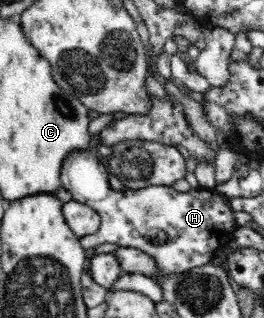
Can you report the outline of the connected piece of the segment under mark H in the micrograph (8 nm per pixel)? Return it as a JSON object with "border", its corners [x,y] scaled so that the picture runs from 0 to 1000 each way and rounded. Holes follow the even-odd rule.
{"border":[[[295,472],[261,481],[231,525],[239,588],[273,610],[277,629],[333,645],[379,682],[371,726],[299,752],[311,777],[341,789],[367,770],[386,770],[386,764],[432,764],[432,770],[473,780],[523,783],[576,805],[576,818],[591,830],[591,849],[598,849],[598,871],[583,871],[583,877],[542,858],[466,855],[413,915],[439,915],[439,909],[527,915],[557,928],[580,950],[610,950],[621,943],[617,877],[629,868],[686,862],[739,840],[795,830],[795,821],[818,808],[818,796],[867,770],[886,730],[905,714],[894,704],[879,648],[871,648],[875,626],[856,623],[848,610],[833,610],[833,601],[814,591],[792,594],[758,585],[754,591],[723,591],[712,607],[682,607],[652,585],[614,582],[542,588],[527,597],[477,588],[458,597],[432,597],[409,579],[409,547],[394,506],[345,472]],[[602,726],[629,733],[621,755],[602,755]]]}

